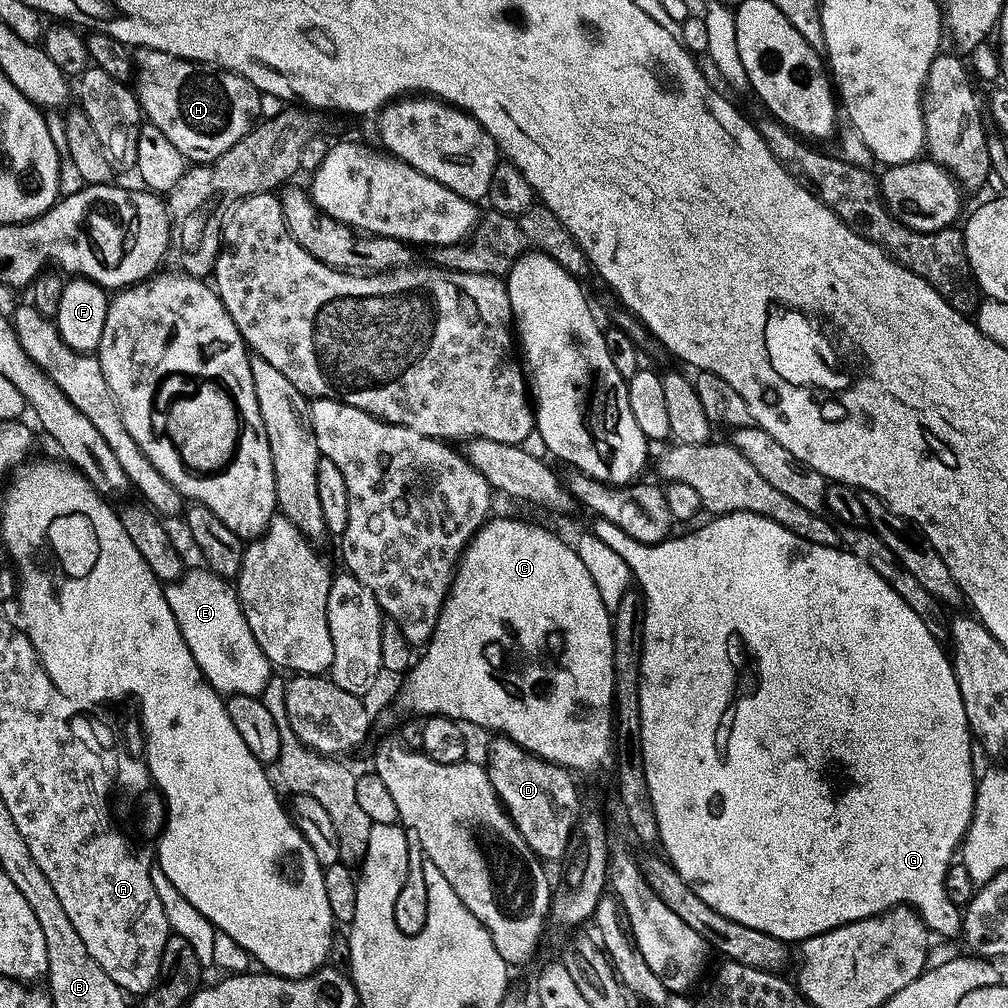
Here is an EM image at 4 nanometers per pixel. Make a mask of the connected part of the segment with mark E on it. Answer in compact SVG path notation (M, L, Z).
M199 567L193 572L185 571L181 580L164 589L166 602L170 602L174 618L178 618L182 638L186 638L186 646L190 646L190 654L194 654L194 662L198 662L202 674L221 696L263 697L266 686L274 678L274 665L262 654L250 622L246 622L237 589L207 567Z

